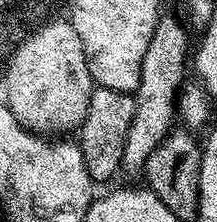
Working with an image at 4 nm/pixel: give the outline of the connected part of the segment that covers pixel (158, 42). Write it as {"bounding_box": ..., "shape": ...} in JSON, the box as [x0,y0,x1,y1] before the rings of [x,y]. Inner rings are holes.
{"bounding_box":[121,16,191,173],"shape":[[[160,16],[151,42],[147,45],[146,56],[143,57],[140,69],[140,85],[135,95],[137,101],[135,117],[132,118],[131,128],[127,133],[127,144],[124,145],[121,162],[125,173],[142,172],[147,157],[172,130],[175,123],[177,97],[185,83],[185,67],[187,71],[190,49],[191,43],[189,47],[184,27],[173,17]]]}

